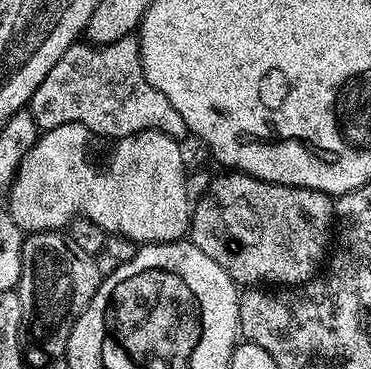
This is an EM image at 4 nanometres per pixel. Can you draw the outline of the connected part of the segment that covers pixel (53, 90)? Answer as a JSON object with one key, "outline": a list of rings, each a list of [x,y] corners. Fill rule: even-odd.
{"outline":[[[132,35],[110,44],[81,43],[73,43],[63,58],[51,66],[47,78],[39,82],[39,90],[30,98],[27,111],[38,129],[81,124],[94,137],[120,138],[147,130],[174,138],[186,135],[183,114],[147,82],[141,65],[141,45]]]}

